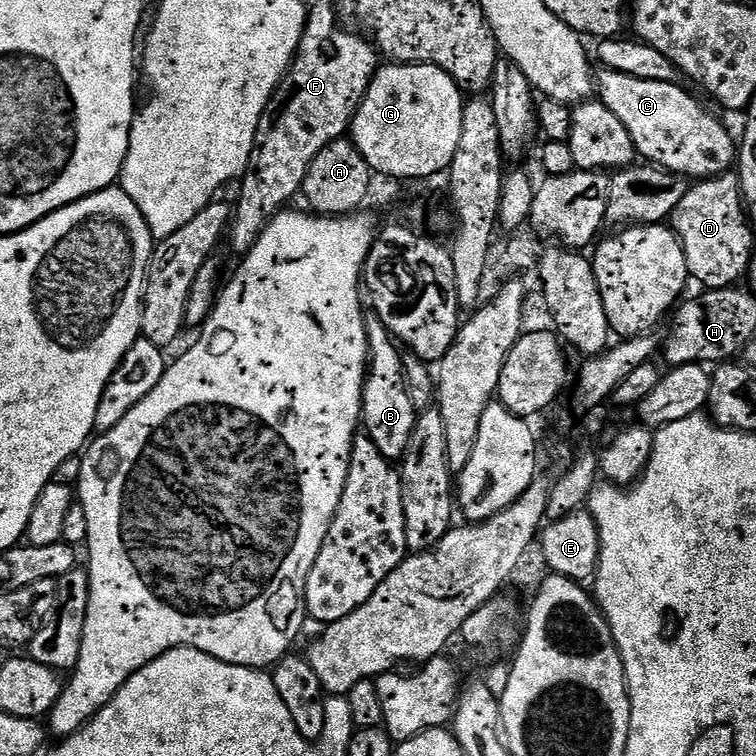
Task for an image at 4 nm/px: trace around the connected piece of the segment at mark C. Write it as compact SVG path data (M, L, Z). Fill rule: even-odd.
M609 70L601 71L601 73L601 76L600 73L598 76L599 103L605 104L618 118L618 122L622 122L626 130L630 130L630 138L634 142L637 153L645 161L696 182L709 180L711 176L723 176L737 163L738 144L735 139L732 141L727 126L718 117L711 116L686 89L680 88L679 83L643 80L634 78L630 74Z

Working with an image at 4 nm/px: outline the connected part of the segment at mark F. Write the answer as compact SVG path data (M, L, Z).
M308 8L308 22L304 25L296 56L258 122L256 144L252 148L248 168L238 184L240 197L234 203L234 219L230 224L230 240L232 236L232 248L237 252L237 257L243 258L252 249L254 242L258 242L262 230L266 230L271 220L279 212L285 211L295 196L301 195L304 179L314 158L318 158L320 151L330 146L330 142L341 139L351 129L352 120L360 109L366 90L376 77L378 49L375 43L359 31L339 32L331 28L331 24L330 9Z

